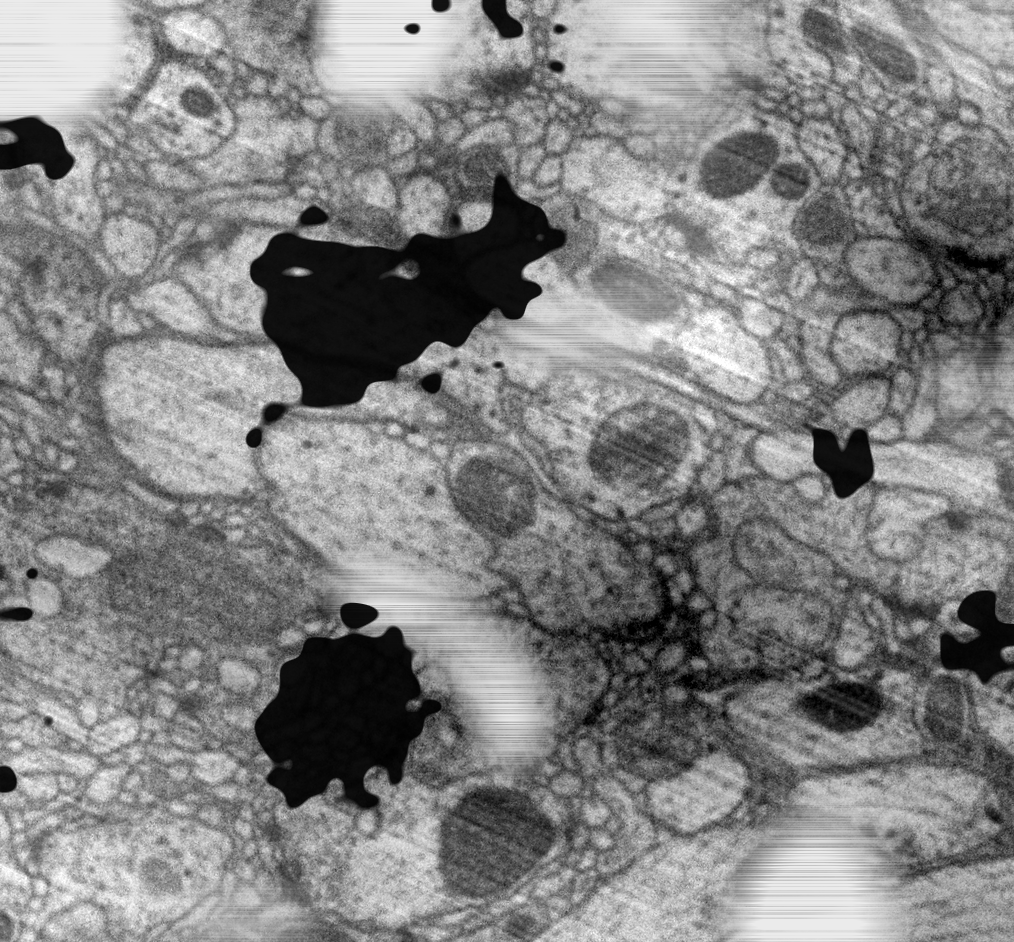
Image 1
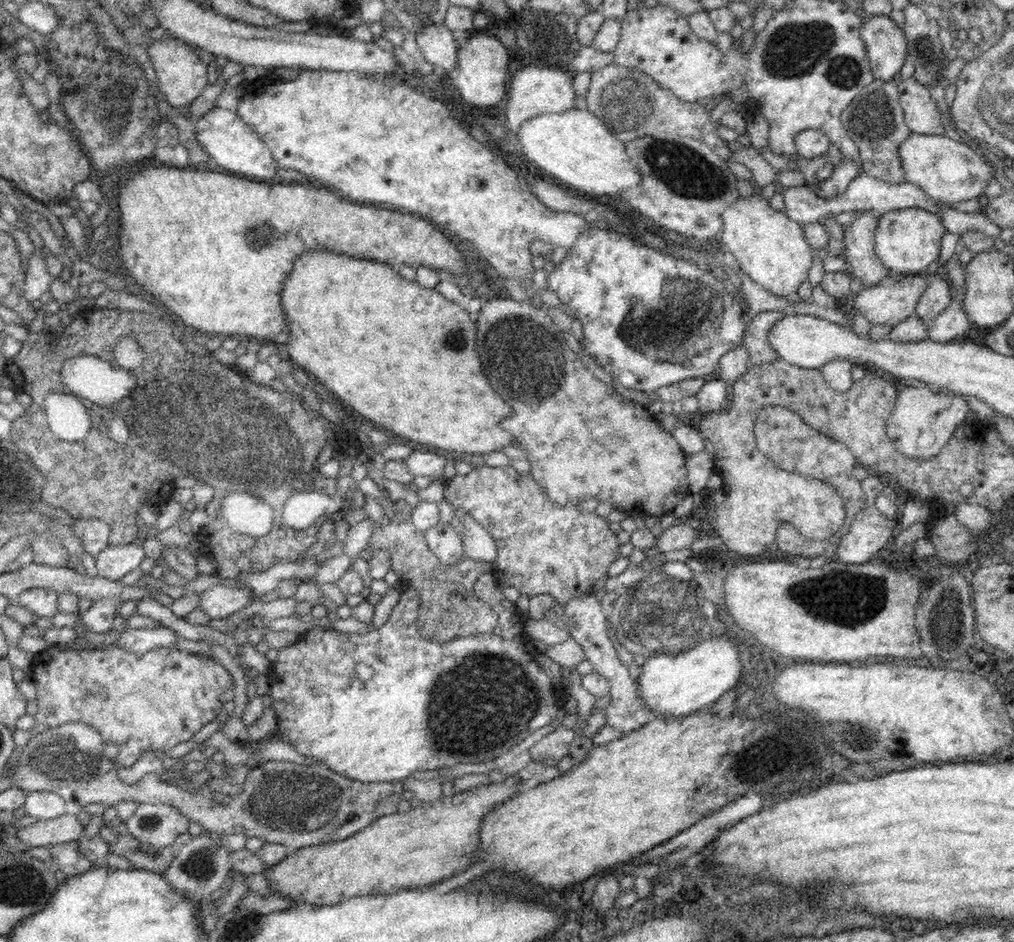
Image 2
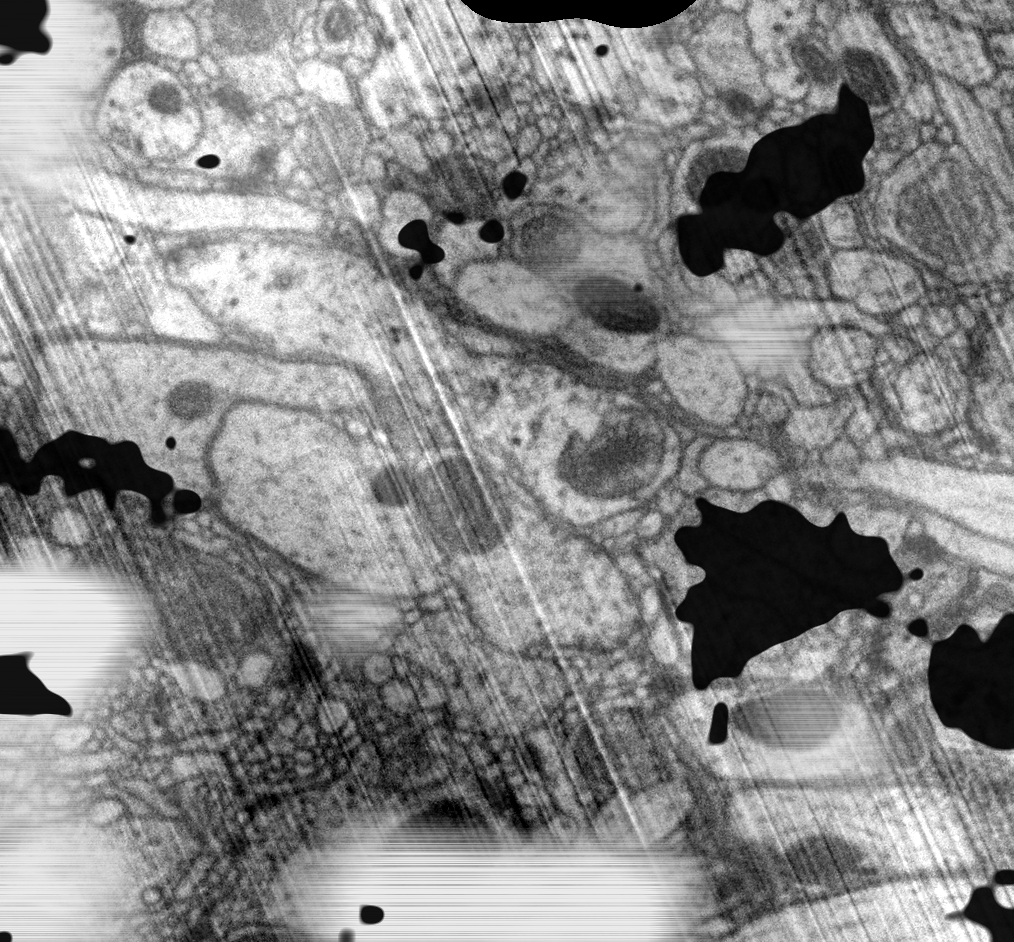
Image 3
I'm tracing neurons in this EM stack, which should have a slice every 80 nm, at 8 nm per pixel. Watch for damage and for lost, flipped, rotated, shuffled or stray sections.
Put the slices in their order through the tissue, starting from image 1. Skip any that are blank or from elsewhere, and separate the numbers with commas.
1, 2, 3

